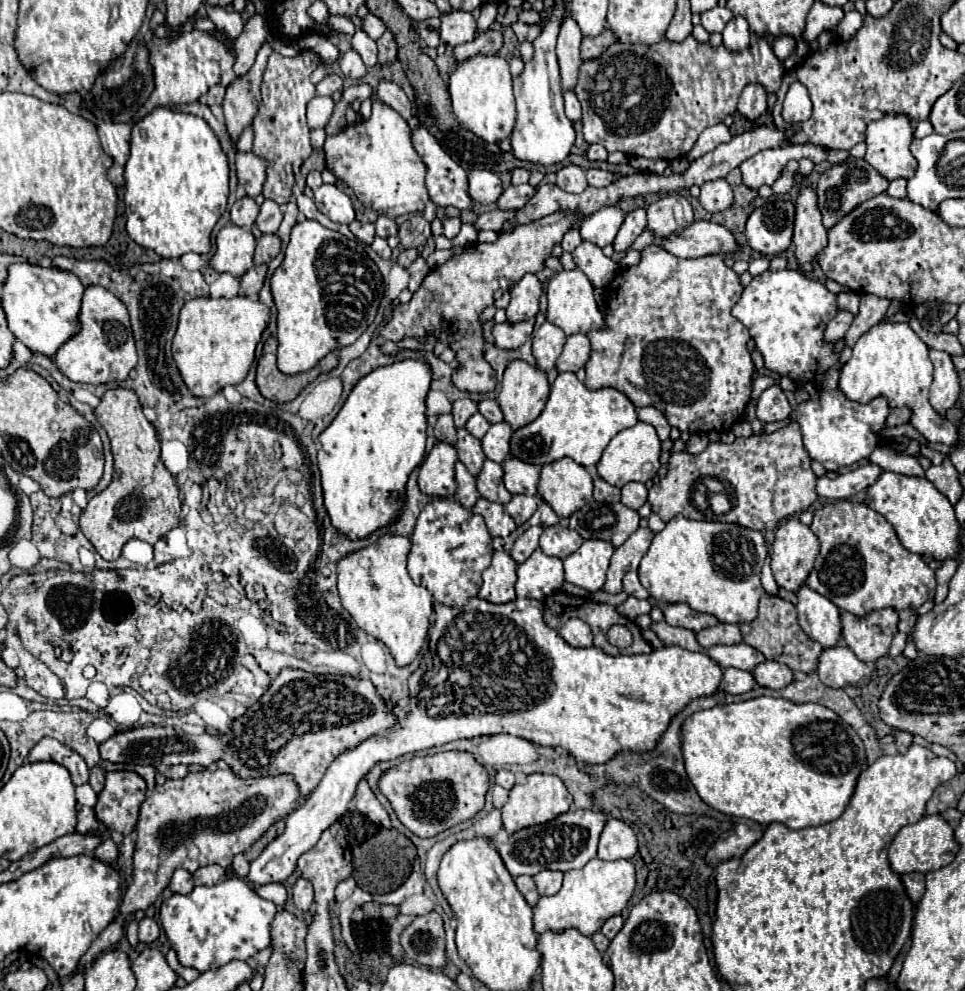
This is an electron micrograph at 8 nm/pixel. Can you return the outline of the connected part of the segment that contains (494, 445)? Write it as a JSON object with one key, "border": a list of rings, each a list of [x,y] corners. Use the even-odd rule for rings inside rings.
{"border":[[[497,422],[491,424],[489,432],[481,438],[483,444],[483,452],[489,460],[493,462],[503,462],[509,456],[509,442],[511,442],[511,426],[507,422]]]}

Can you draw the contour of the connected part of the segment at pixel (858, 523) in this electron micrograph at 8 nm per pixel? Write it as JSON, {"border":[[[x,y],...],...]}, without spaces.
{"border":[[[849,500],[829,502],[815,512],[811,530],[819,538],[821,550],[807,578],[807,586],[829,598],[839,610],[855,616],[887,606],[893,610],[917,610],[935,596],[935,572],[919,554],[905,550],[893,526],[865,504]]]}

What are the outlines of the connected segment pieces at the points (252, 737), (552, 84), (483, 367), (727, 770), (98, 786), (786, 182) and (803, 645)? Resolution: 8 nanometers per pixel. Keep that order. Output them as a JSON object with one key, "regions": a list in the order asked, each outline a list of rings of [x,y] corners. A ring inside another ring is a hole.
{"regions":[[[[283,668],[269,690],[255,702],[243,716],[233,722],[233,730],[223,736],[209,734],[177,734],[173,728],[165,726],[145,726],[133,728],[127,732],[119,732],[105,742],[99,744],[99,754],[103,760],[111,764],[151,764],[151,766],[173,766],[173,764],[201,764],[209,766],[215,760],[225,760],[229,768],[241,778],[257,778],[257,776],[273,776],[273,774],[293,774],[299,784],[301,796],[309,796],[313,788],[323,778],[327,766],[345,750],[357,746],[369,736],[377,734],[395,724],[395,710],[389,708],[387,702],[379,696],[377,688],[371,680],[355,678],[355,676],[339,676],[339,674],[311,674],[305,670]],[[321,722],[349,722],[339,726],[319,726]]],[[[563,4],[553,10],[553,18],[541,34],[535,38],[533,48],[535,54],[529,62],[525,62],[525,70],[513,80],[513,90],[517,98],[517,122],[511,132],[511,146],[513,154],[519,160],[539,162],[539,164],[557,164],[569,156],[569,150],[575,142],[573,122],[563,112],[563,96],[561,96],[561,78],[559,78],[559,64],[555,56],[555,42],[559,34],[559,26],[565,18]]],[[[549,214],[547,218],[499,234],[499,240],[493,244],[477,242],[467,246],[443,266],[433,268],[425,276],[421,288],[413,294],[411,302],[395,306],[391,320],[381,328],[381,336],[385,340],[399,342],[405,336],[421,338],[427,332],[433,332],[437,340],[449,342],[457,352],[459,368],[453,376],[453,384],[467,392],[491,392],[495,388],[495,374],[493,368],[483,360],[483,332],[479,314],[493,304],[495,290],[507,290],[525,274],[543,270],[543,262],[551,254],[551,248],[561,242],[563,234],[575,228],[579,220],[583,220],[583,214]]],[[[761,696],[737,704],[713,706],[685,718],[681,726],[685,772],[699,798],[711,808],[759,822],[781,822],[793,830],[827,824],[849,804],[859,772],[867,766],[865,748],[857,732],[833,710],[819,704],[793,704],[785,698]]],[[[91,768],[91,780],[89,780],[89,784],[91,784],[91,788],[95,790],[97,796],[103,790],[103,782],[105,782],[105,772],[101,768]]],[[[797,160],[787,162],[783,176],[781,176],[781,178],[779,178],[779,180],[777,180],[773,186],[771,186],[775,194],[785,194],[785,192],[789,192],[789,190],[793,188],[793,184],[795,184],[793,174],[795,174],[795,170],[797,170],[797,168],[799,168],[799,162],[797,162]]],[[[765,594],[759,602],[759,616],[749,624],[741,624],[741,634],[745,644],[759,650],[767,660],[775,660],[789,666],[793,672],[805,672],[805,674],[813,672],[817,668],[817,656],[823,650],[819,642],[803,634],[797,622],[795,606],[779,596],[769,596],[769,594]]]]}

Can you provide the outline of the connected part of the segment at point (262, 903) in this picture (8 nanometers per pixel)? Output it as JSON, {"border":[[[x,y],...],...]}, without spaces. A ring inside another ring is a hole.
{"border":[[[229,878],[215,886],[197,886],[191,894],[173,894],[159,908],[159,924],[183,966],[207,972],[231,960],[249,960],[271,944],[269,926],[277,906],[261,898],[243,878]]]}

